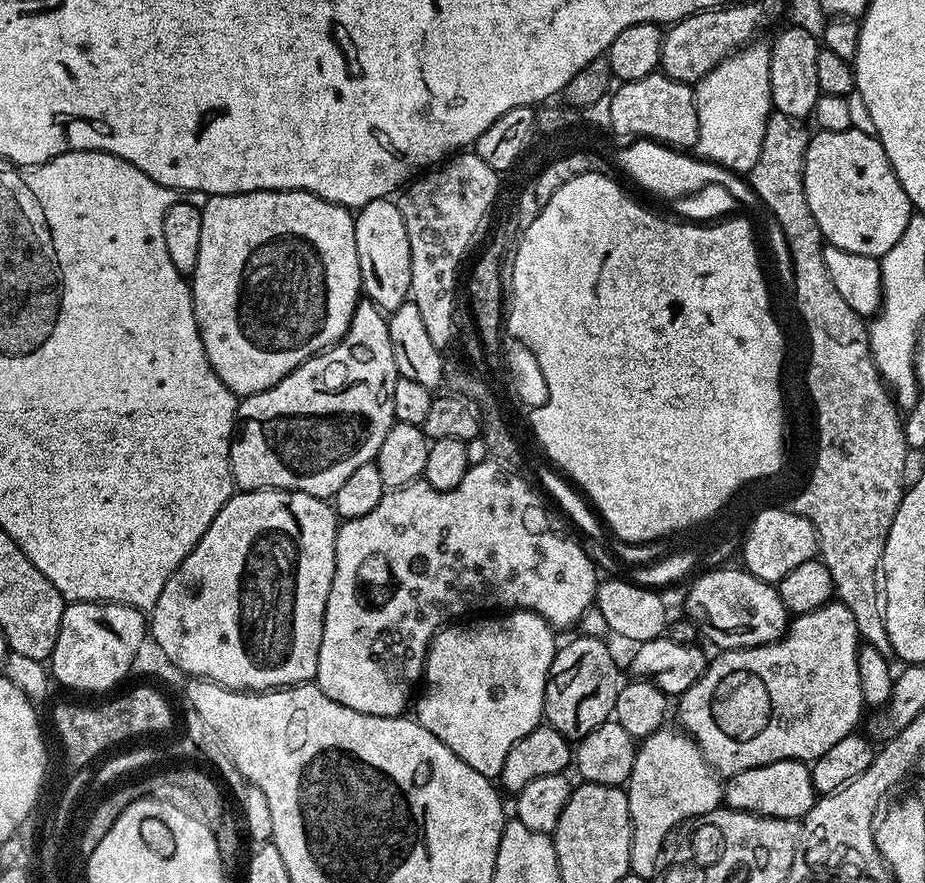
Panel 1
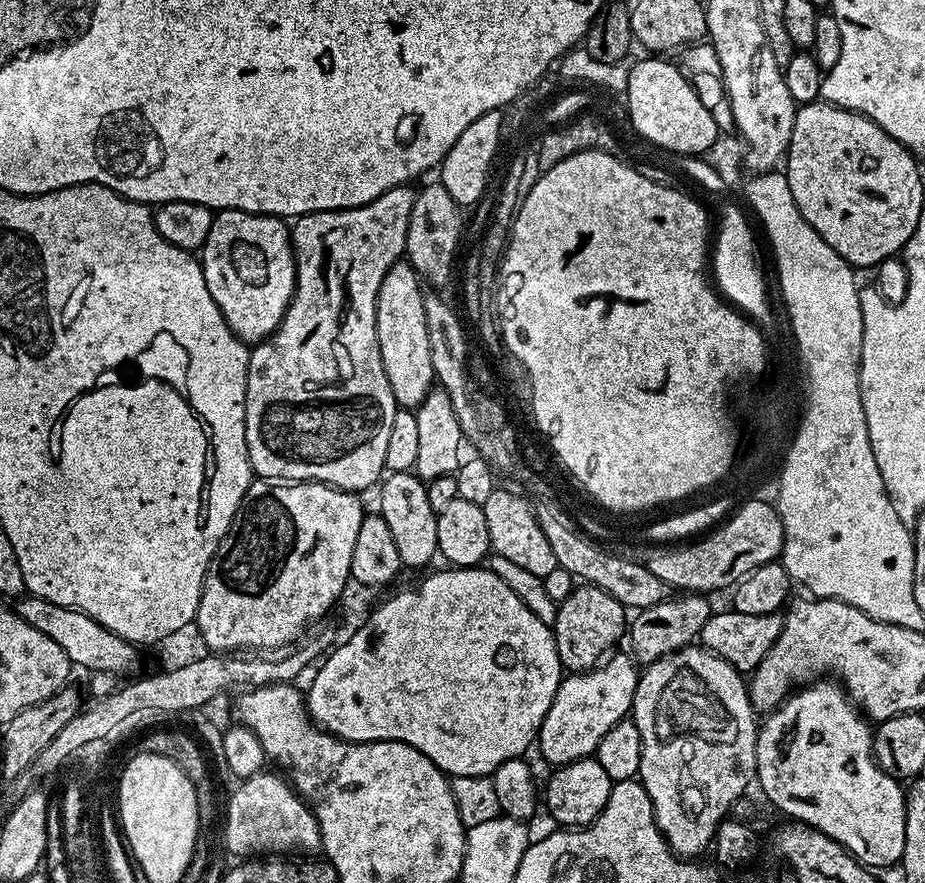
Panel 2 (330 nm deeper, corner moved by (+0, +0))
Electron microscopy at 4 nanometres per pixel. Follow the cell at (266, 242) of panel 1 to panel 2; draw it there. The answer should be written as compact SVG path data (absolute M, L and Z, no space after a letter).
M233 208L217 211L210 234L206 234L202 267L210 298L214 298L218 310L222 310L222 318L226 318L226 326L239 340L255 346L276 331L296 289L292 233L281 217L259 216Z

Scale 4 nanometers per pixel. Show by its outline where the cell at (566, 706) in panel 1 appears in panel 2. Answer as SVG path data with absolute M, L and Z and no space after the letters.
M581 583L573 587L569 596L558 604L556 620L550 627L556 640L561 669L572 674L589 672L605 659L609 650L617 647L615 644L619 642L623 632L625 635L626 610L620 605L618 598L610 598L606 590L598 590L598 586L593 584Z

